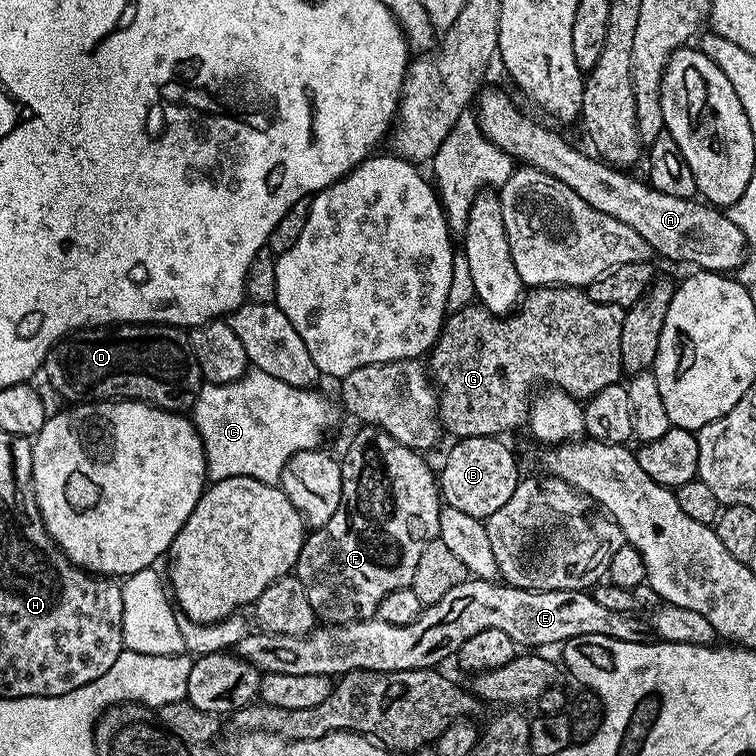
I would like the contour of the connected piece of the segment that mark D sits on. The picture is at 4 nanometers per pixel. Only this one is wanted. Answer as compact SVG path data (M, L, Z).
M114 324L71 333L48 351L42 372L68 402L141 400L178 413L191 409L202 387L189 333L171 324Z

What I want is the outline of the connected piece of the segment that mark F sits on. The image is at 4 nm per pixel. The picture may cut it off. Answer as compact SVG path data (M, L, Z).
M371 426L357 427L356 437L348 444L344 456L340 460L342 470L342 498L338 510L334 510L334 518L326 522L320 528L312 528L304 537L304 545L298 554L294 574L302 582L306 594L310 598L310 606L316 611L317 617L326 624L353 624L355 620L371 620L376 616L378 606L386 594L390 594L399 588L410 588L414 582L414 570L418 566L418 558L422 558L422 550L430 540L437 539L440 534L440 509L442 507L442 497L438 483L437 473L432 472L432 468L423 460L421 453L415 448L402 446L390 434L386 434L380 428Z

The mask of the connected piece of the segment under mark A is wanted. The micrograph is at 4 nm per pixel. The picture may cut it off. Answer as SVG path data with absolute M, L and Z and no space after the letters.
M483 89L476 100L477 110L474 114L480 124L480 129L486 139L494 142L504 153L510 154L513 161L526 165L527 167L542 170L550 174L550 178L558 178L582 198L582 202L590 202L594 210L602 210L602 214L610 214L610 218L618 218L618 222L626 222L630 230L642 234L642 238L648 243L649 249L668 260L681 260L684 264L693 264L691 267L706 272L722 272L725 274L735 273L736 269L743 264L744 259L750 252L750 241L744 236L742 230L730 220L719 207L713 206L703 199L674 198L672 194L662 194L658 189L643 179L635 180L628 176L627 171L614 168L605 164L603 160L595 155L583 152L580 148L574 148L567 144L558 133L548 130L544 126L538 126L534 121L528 120L511 100L496 90Z

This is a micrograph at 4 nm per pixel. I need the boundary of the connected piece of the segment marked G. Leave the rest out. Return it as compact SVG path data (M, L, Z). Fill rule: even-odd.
M549 286L547 288L534 288L531 289L521 299L518 307L509 315L507 318L503 316L495 316L492 312L487 312L486 309L481 306L479 303L473 302L468 304L466 307L462 309L458 309L456 311L449 311L447 313L444 325L440 327L440 333L438 334L438 338L436 339L435 344L432 345L430 351L427 353L426 356L426 368L427 371L430 373L430 379L438 389L438 419L442 425L443 431L445 433L448 432L452 435L452 438L463 438L466 436L495 436L499 437L501 434L500 432L512 432L515 428L523 429L525 425L528 423L528 411L532 409L532 397L534 393L541 387L544 386L551 386L553 389L559 390L561 392L565 392L566 394L570 394L573 396L574 399L579 400L581 402L587 401L589 398L596 396L598 393L601 392L606 386L610 386L611 384L617 383L621 379L622 376L622 369L620 367L620 351L622 350L622 322L624 321L624 314L625 309L619 308L618 306L606 306L602 302L594 302L594 298L590 298L588 296L587 291L581 290L579 288L561 288L559 286Z

